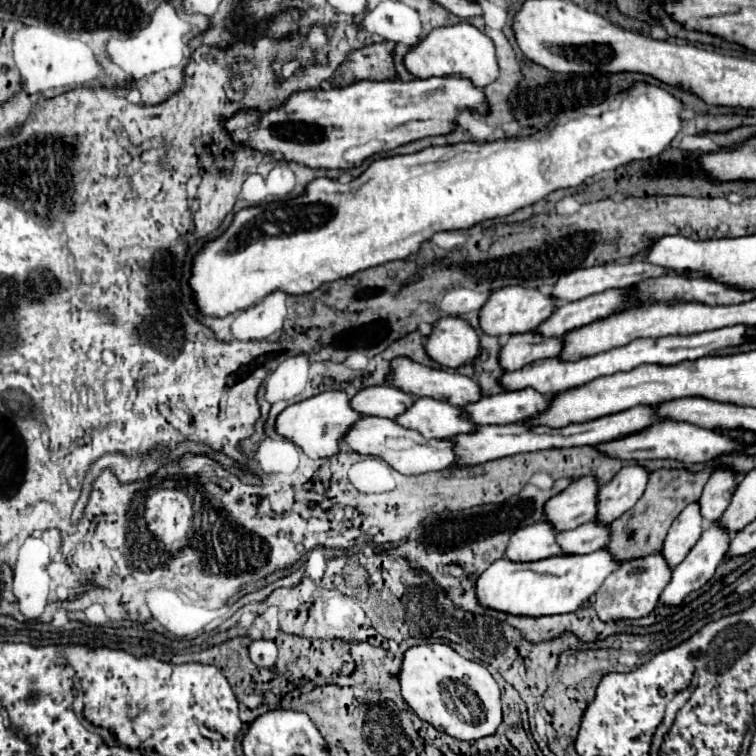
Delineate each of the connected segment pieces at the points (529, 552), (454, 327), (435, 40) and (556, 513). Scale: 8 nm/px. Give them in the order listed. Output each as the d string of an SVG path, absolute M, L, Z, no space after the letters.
M540 521L518 529L506 547L508 561L540 561L560 553L556 543L556 531L550 523Z
M442 317L432 325L432 333L424 339L430 359L442 367L460 367L478 357L478 335L460 317Z
M458 23L452 27L438 27L426 39L422 39L414 49L410 49L404 57L408 71L418 79L428 77L466 77L472 79L474 85L486 87L498 77L498 61L496 61L496 47L486 33L480 33L470 23Z
M582 477L570 483L562 493L548 499L544 505L544 519L556 525L556 531L574 529L576 525L594 521L596 517L598 485L592 477Z

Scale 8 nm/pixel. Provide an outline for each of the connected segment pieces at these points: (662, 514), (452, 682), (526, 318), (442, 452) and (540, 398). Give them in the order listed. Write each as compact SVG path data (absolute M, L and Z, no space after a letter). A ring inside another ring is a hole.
M660 469L660 471L650 473L646 491L638 499L638 503L610 525L612 537L606 545L606 549L612 549L612 557L616 557L616 561L620 561L620 563L628 563L628 561L634 561L640 557L660 553L664 537L666 537L672 521L680 515L680 511L686 505L698 501L710 473L712 473L712 469L706 469L700 473L690 473L686 469L682 469L682 471Z
M444 643L410 647L404 655L404 665L400 671L400 685L402 685L404 701L414 709L414 713L422 721L428 721L434 729L444 731L458 741L478 741L482 737L494 735L502 723L500 689L498 689L498 683L494 681L494 677L490 675L490 671L476 661L460 657L452 647L448 647Z
M500 287L494 289L480 309L480 329L486 335L514 335L514 333L528 333L536 329L542 321L546 321L556 307L556 301L548 295L542 295L538 289L526 287Z
M368 415L362 417L360 421L356 421L356 425L352 425L352 429L348 429L342 445L346 445L350 451L356 451L360 455L380 457L390 467L394 467L396 471L400 471L404 475L418 475L418 473L426 473L426 471L448 469L454 465L454 459L456 459L450 441L426 439L416 431L400 427L394 419L368 417Z
M534 389L522 391L502 391L498 395L488 395L476 401L476 405L466 405L468 417L476 425L506 425L516 421L526 421L528 417L544 411L552 397L542 395Z

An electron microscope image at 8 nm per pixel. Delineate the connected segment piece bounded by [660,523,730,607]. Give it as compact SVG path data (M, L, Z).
M714 523L708 531L702 533L700 541L690 549L688 557L672 569L672 579L660 595L660 603L666 607L676 607L684 601L684 597L704 583L708 583L716 571L716 567L724 561L728 551L730 533Z

